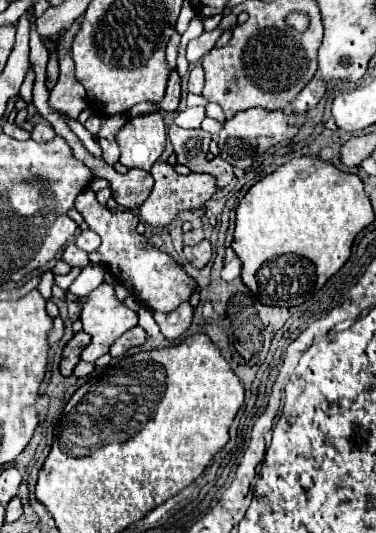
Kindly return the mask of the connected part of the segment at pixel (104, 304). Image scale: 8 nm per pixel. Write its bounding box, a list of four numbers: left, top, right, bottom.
[81,284,137,362]

